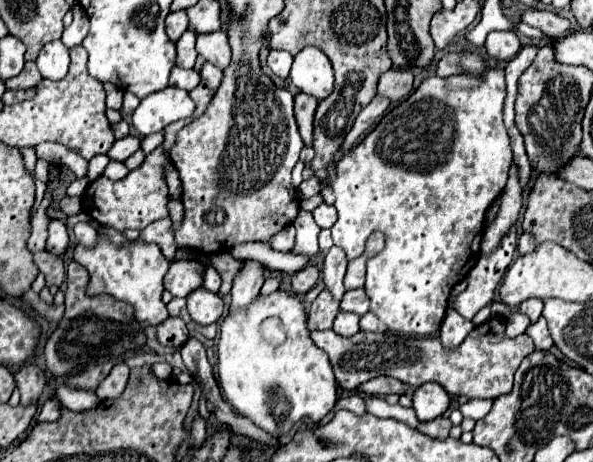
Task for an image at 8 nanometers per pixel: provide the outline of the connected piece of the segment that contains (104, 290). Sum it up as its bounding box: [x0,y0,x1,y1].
[74,228,170,328]

